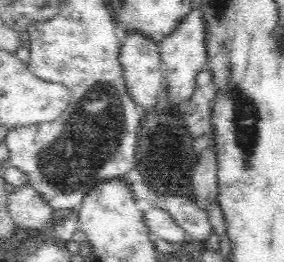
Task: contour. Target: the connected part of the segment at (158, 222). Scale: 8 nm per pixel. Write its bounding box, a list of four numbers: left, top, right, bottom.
[144,206,187,244]

